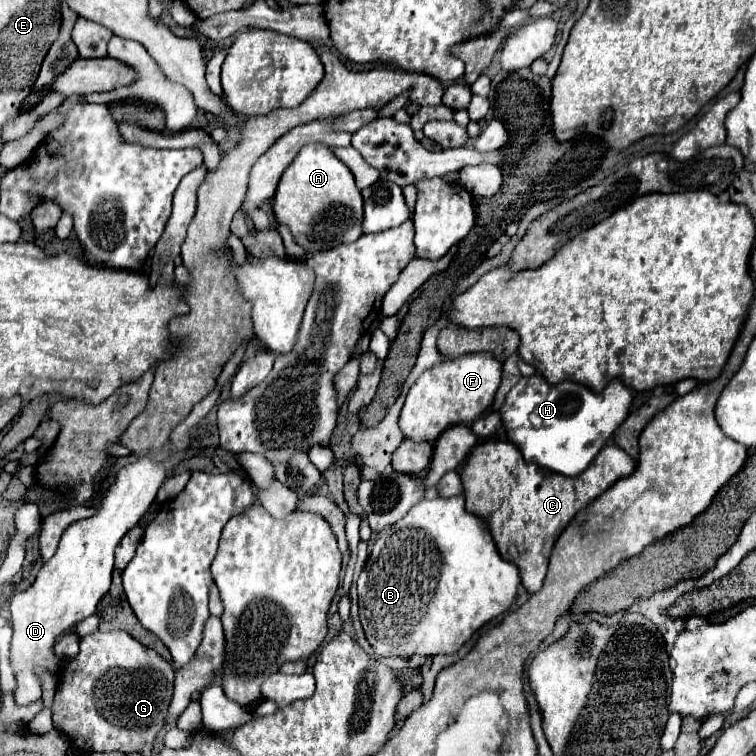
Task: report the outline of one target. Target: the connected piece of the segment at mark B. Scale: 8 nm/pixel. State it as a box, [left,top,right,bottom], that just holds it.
[357,495,519,659]

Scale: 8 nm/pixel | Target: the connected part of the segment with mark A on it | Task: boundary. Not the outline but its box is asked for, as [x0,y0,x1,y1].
[275,145,363,251]

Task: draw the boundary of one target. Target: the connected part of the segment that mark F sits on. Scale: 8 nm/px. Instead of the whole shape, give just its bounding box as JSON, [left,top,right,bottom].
[399,353,501,441]

